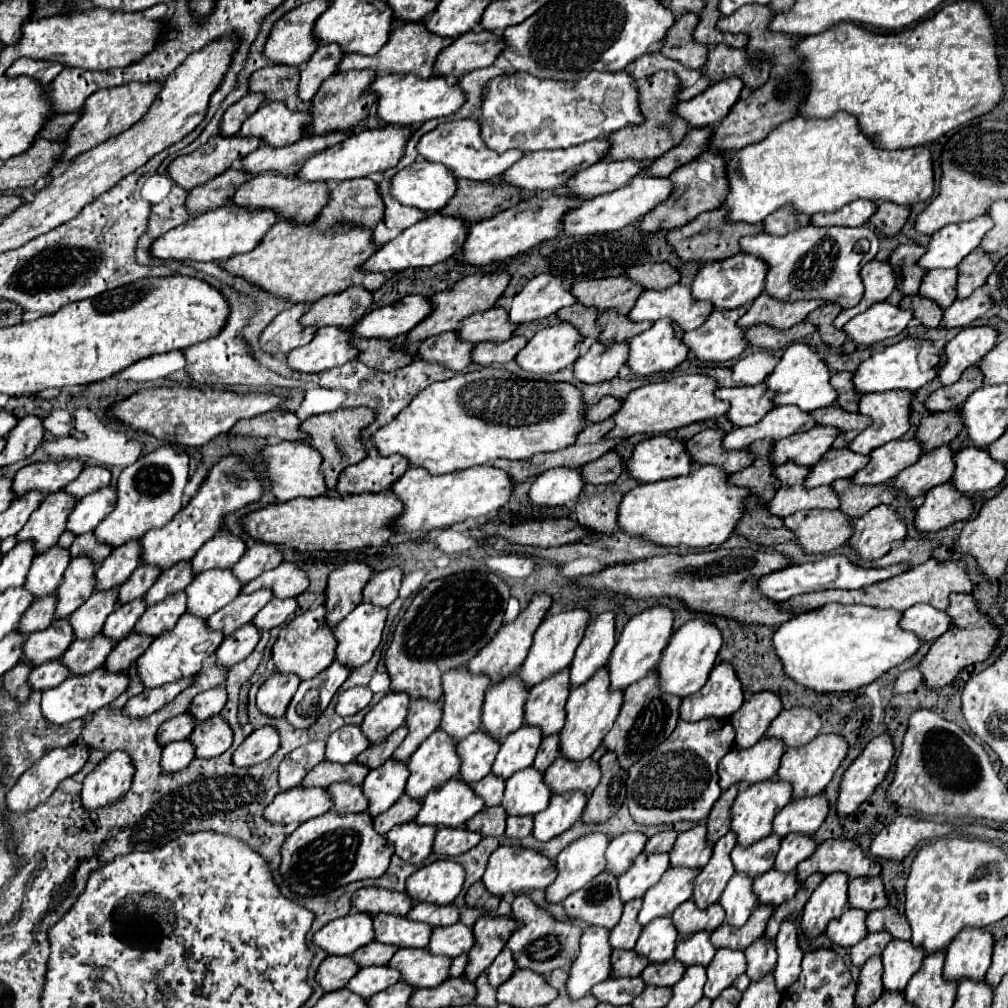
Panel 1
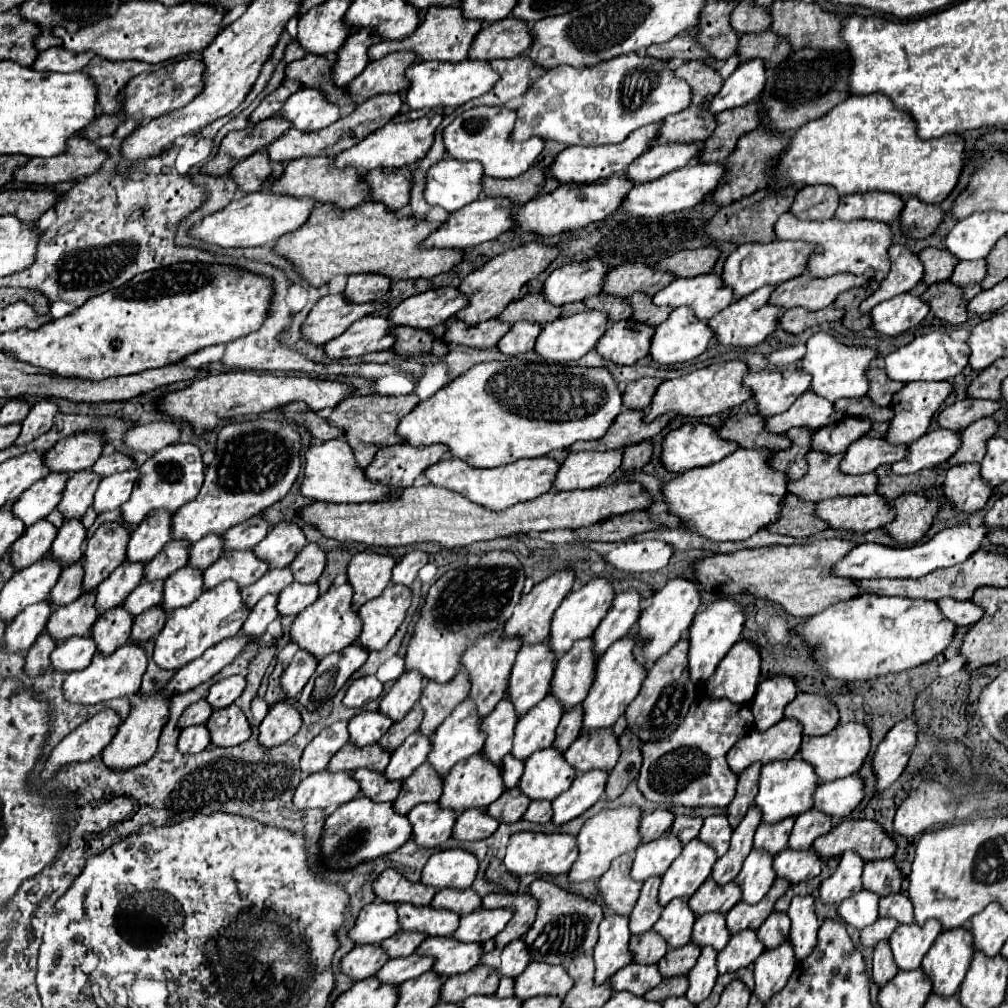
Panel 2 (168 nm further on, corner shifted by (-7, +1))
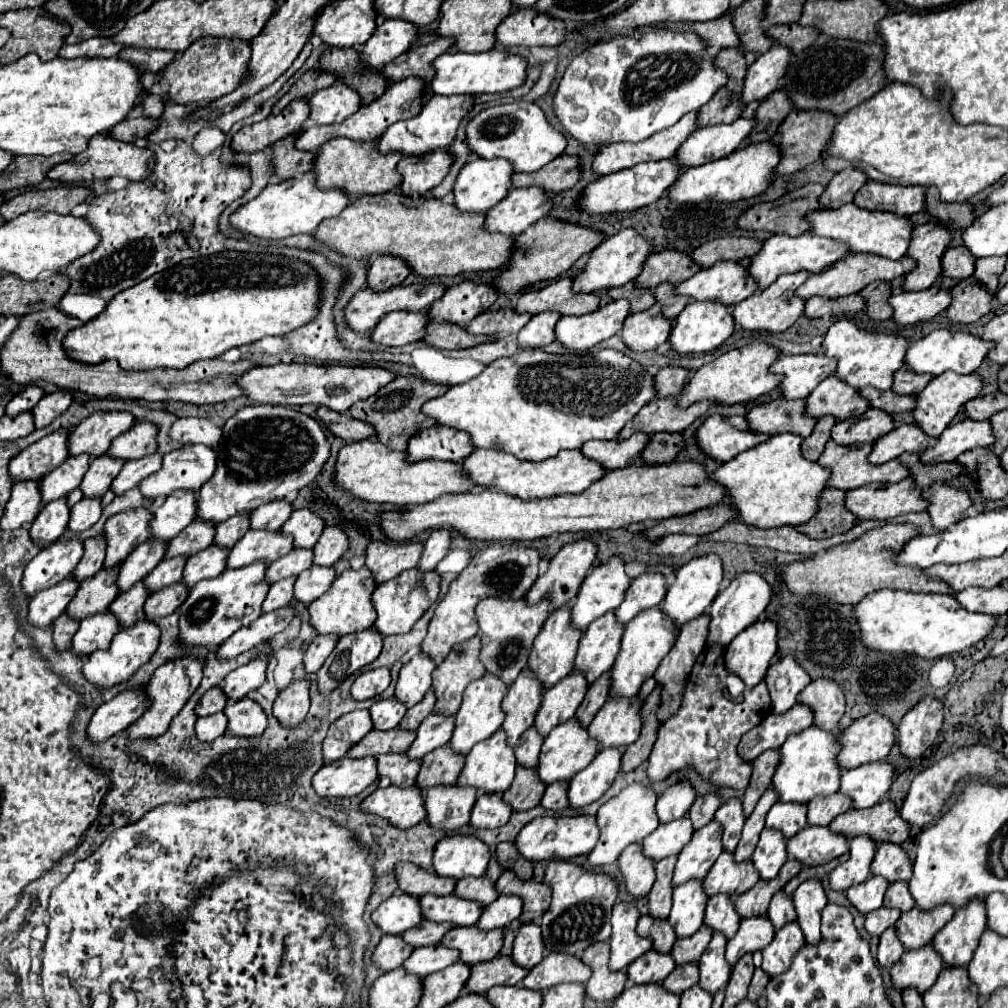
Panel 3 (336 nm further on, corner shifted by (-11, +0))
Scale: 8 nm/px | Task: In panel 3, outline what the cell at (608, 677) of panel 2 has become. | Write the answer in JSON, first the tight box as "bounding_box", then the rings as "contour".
{"bounding_box":[612,606,678,696],"contour":[[[658,606],[642,610],[642,614],[638,614],[632,622],[628,622],[622,638],[622,650],[612,666],[612,696],[638,694],[642,682],[656,672],[658,664],[674,646],[676,638],[678,638],[678,632],[674,628],[674,622],[670,622],[670,618],[666,618],[666,614],[662,614]]]}

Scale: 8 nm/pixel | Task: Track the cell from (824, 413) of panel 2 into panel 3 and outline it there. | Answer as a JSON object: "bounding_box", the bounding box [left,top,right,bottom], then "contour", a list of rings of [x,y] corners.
{"bounding_box":[806,374,870,420],"contour":[[[836,374],[822,380],[806,400],[808,400],[806,414],[814,418],[832,414],[838,420],[846,420],[860,416],[870,408],[868,400],[862,398],[854,386],[850,386]]]}

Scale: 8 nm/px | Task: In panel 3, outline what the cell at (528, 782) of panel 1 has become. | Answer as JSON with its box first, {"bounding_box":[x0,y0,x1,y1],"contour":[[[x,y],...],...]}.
{"bounding_box":[538,718,598,784],"contour":[[[570,718],[568,722],[558,724],[548,736],[546,742],[542,746],[542,754],[540,754],[540,764],[538,764],[538,774],[542,778],[542,782],[550,784],[556,780],[570,780],[574,774],[578,774],[582,768],[586,768],[592,758],[598,754],[598,740],[592,738],[588,734],[588,730],[576,720]]]}

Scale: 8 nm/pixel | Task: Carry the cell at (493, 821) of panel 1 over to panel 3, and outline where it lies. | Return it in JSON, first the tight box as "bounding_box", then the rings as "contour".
{"bounding_box":[504,768,546,810],"contour":[[[516,768],[516,778],[506,790],[504,800],[514,808],[514,810],[530,810],[540,804],[542,794],[546,790],[546,784],[538,778],[536,768]]]}

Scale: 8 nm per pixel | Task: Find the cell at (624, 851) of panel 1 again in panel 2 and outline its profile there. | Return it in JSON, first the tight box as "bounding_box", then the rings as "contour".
{"bounding_box":[640,809,674,843],"contour":[[[656,809],[654,813],[650,815],[644,815],[642,821],[640,821],[640,837],[642,837],[642,843],[650,843],[654,839],[658,839],[664,831],[670,829],[674,821],[674,815],[666,809]]]}

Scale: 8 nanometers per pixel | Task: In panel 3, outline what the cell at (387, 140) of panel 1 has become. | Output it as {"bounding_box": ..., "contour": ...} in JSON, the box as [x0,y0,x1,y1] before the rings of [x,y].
{"bounding_box":[380,94,474,156],"contour":[[[462,94],[462,96],[454,96],[454,98],[442,98],[442,96],[432,96],[422,112],[416,118],[404,120],[404,122],[396,122],[392,124],[380,138],[380,150],[382,154],[386,152],[402,152],[408,156],[418,156],[418,154],[426,154],[430,150],[438,150],[438,148],[448,148],[458,132],[458,126],[462,122],[462,118],[472,110],[474,106],[474,96]]]}

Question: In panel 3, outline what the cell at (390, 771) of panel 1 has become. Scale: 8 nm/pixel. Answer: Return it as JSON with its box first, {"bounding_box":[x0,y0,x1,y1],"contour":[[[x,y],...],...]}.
{"bounding_box":[406,714,454,758],"contour":[[[430,714],[424,718],[424,722],[418,728],[418,736],[412,742],[410,750],[406,752],[410,758],[424,758],[430,750],[444,746],[452,738],[454,732],[454,716],[444,714]]]}

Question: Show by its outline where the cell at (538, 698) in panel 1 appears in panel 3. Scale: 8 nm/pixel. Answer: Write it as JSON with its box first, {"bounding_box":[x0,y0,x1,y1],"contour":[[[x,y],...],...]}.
{"bounding_box":[574,612,624,684],"contour":[[[614,612],[604,614],[602,618],[590,622],[588,630],[580,640],[574,668],[586,674],[586,680],[592,684],[598,676],[610,670],[614,658],[618,656],[622,642],[624,626],[616,620]]]}

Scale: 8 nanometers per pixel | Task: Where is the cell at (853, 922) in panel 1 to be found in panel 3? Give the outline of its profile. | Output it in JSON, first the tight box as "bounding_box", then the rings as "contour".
{"bounding_box":[846,876,890,914],"contour":[[[870,876],[866,882],[846,890],[846,894],[854,908],[858,908],[862,914],[868,914],[882,906],[882,898],[884,898],[888,884],[890,882],[886,882],[886,878],[882,876]]]}

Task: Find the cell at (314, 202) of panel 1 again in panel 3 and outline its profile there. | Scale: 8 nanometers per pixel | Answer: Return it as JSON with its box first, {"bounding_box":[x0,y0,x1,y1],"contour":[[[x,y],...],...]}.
{"bounding_box":[314,138,402,196],"contour":[[[332,138],[316,154],[314,172],[318,174],[318,186],[322,188],[344,188],[350,196],[384,194],[396,190],[402,184],[402,176],[396,170],[402,156],[402,152],[380,154],[378,140],[354,142],[350,138]]]}

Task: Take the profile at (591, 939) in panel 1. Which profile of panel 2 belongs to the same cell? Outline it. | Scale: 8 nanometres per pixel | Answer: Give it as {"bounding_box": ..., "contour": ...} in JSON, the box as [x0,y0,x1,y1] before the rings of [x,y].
{"bounding_box":[594,913,632,983],"contour":[[[614,913],[604,915],[600,923],[598,943],[594,945],[594,963],[596,975],[594,983],[606,983],[616,971],[626,967],[632,957],[628,951],[630,931],[628,931],[628,917],[618,917]]]}

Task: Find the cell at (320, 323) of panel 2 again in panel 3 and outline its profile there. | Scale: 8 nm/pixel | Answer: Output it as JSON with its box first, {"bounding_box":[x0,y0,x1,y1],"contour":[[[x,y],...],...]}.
{"bounding_box":[346,282,446,332],"contour":[[[416,282],[416,284],[400,284],[400,286],[392,286],[384,292],[376,292],[376,290],[360,290],[352,302],[348,304],[346,308],[346,320],[350,324],[350,328],[358,330],[358,332],[368,332],[372,330],[380,318],[384,314],[390,314],[390,312],[398,312],[398,310],[426,310],[434,300],[442,298],[442,294],[446,292],[446,286],[444,284],[424,284],[424,282]]]}

